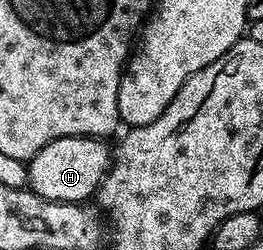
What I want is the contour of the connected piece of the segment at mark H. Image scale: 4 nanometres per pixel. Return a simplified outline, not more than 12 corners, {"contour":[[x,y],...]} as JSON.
{"contour":[[59,138],[27,163],[27,189],[87,203],[110,165],[98,138]]}

